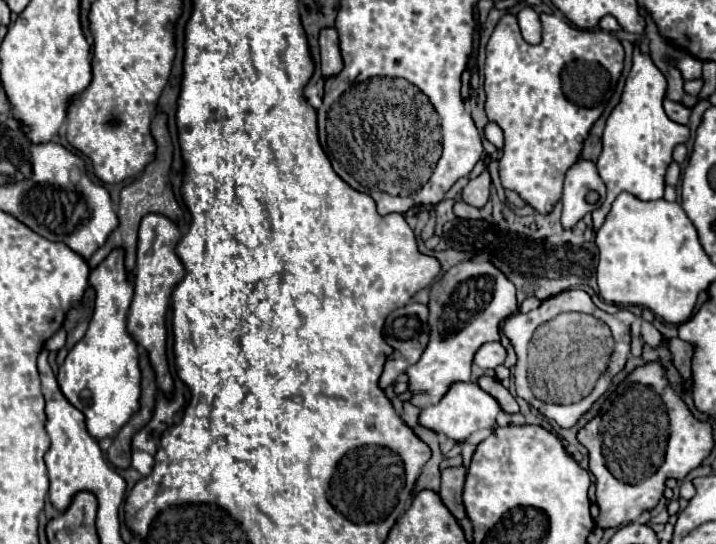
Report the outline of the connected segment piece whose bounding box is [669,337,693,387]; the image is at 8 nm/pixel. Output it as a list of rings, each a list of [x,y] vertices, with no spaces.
[[[679,337],[677,339],[671,339],[669,341],[669,349],[673,353],[673,359],[675,359],[675,365],[677,369],[681,371],[681,375],[687,379],[687,387],[691,387],[691,359],[693,359],[693,347],[687,343],[687,341],[681,341]]]

